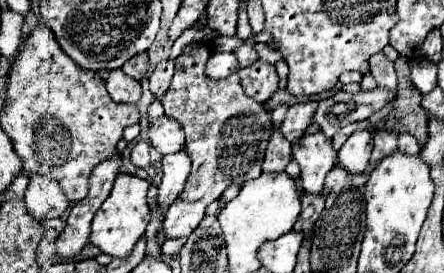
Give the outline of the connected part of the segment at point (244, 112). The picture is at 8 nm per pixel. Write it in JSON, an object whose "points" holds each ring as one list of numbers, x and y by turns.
{"points":[[191,42,175,60,171,88,163,98,159,98,165,108,165,116,177,120,185,130,185,152,193,164,179,202,173,202,171,210,167,212,167,238,187,238,205,218,205,208,233,182,241,186,247,180,259,178,265,148,271,138,271,130,275,130,265,104,245,96,238,73,220,80,213,80,205,74,205,64,209,62,211,54,211,42]]}

